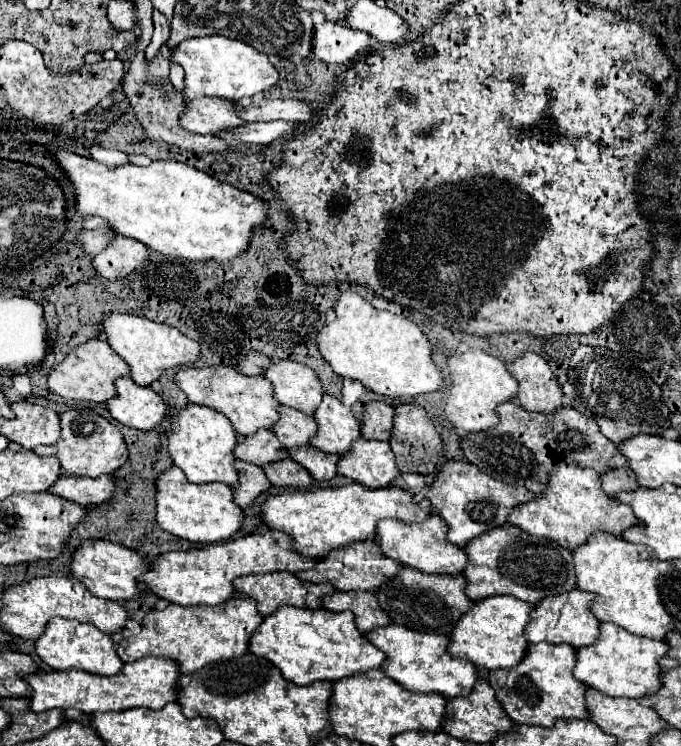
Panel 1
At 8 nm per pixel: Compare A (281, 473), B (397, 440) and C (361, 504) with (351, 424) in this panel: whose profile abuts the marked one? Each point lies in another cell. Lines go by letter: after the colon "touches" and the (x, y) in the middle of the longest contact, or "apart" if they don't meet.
A: apart
B: apart
C: apart

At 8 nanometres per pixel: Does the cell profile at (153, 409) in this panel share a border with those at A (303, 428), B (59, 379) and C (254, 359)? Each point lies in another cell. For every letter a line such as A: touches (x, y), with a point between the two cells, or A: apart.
A: apart
B: touches (114, 388)
C: apart

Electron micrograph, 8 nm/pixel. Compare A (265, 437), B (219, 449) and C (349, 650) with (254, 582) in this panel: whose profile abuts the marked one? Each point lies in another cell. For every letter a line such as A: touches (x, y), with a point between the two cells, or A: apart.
A: apart
B: apart
C: touches (292, 606)

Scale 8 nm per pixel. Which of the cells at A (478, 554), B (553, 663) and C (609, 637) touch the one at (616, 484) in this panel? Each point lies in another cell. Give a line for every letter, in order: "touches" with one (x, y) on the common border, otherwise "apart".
A: apart
B: apart
C: apart

